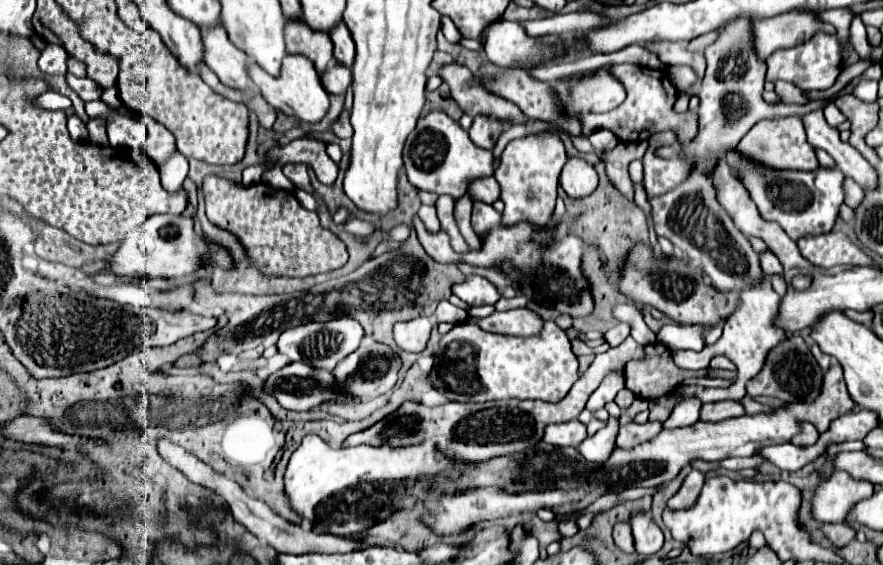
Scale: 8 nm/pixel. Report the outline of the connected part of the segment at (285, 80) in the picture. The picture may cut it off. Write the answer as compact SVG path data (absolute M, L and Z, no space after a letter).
M286 53L282 59L282 67L280 67L280 75L272 77L266 71L262 71L256 63L248 63L248 77L252 79L252 83L260 89L262 97L278 111L292 115L300 121L320 121L326 111L328 111L328 93L324 91L322 83L320 83L320 75L318 71L312 67L312 61L304 55L290 55Z

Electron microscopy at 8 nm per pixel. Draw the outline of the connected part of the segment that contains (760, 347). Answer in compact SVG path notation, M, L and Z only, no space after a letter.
M764 275L756 285L740 291L740 303L738 303L736 311L724 319L724 333L714 345L706 345L702 351L674 351L672 353L674 363L682 369L706 369L710 357L714 357L714 355L728 357L738 369L738 377L728 389L682 389L680 395L700 397L702 403L714 403L714 401L724 401L724 399L726 401L728 399L740 401L744 397L746 381L752 379L752 375L756 375L756 371L760 371L760 367L764 365L764 355L772 347L776 347L776 343L780 343L780 339L786 337L784 331L780 331L778 327L772 325L772 319L776 317L778 305L780 305L780 295L774 293L768 277Z

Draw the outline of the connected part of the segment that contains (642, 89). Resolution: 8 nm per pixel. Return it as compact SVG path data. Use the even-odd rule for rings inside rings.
M624 63L624 65L610 65L608 71L618 81L622 81L622 85L626 89L626 99L622 105L618 105L616 109L612 109L608 113L580 113L578 121L582 125L582 137L588 137L590 133L594 133L598 129L610 129L622 143L644 141L650 135L660 133L660 131L674 131L678 145L686 145L696 137L698 119L690 119L690 123L688 123L688 119L684 119L682 113L674 111L676 89L662 69L656 71L650 67ZM680 125L682 125L682 129L680 129Z

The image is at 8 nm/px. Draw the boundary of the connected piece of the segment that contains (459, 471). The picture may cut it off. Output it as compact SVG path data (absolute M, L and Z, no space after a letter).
M834 363L824 373L820 395L810 403L786 403L770 413L742 415L718 423L698 421L690 427L662 429L654 439L632 449L614 447L606 463L588 463L576 447L554 447L544 441L538 441L530 451L520 455L500 455L484 463L464 463L446 457L432 441L422 441L410 447L358 445L332 449L318 435L306 435L302 445L290 457L284 485L292 507L304 519L318 519L318 525L324 527L326 533L354 535L374 527L396 511L412 509L418 501L440 501L440 497L448 493L454 495L458 489L464 491L470 487L498 485L508 493L582 489L600 491L602 495L620 493L630 487L656 487L674 479L694 459L716 463L728 457L752 457L766 445L788 443L796 433L800 433L802 423L812 423L818 433L824 433L836 417L846 415L852 407L854 401L846 391L842 367Z

